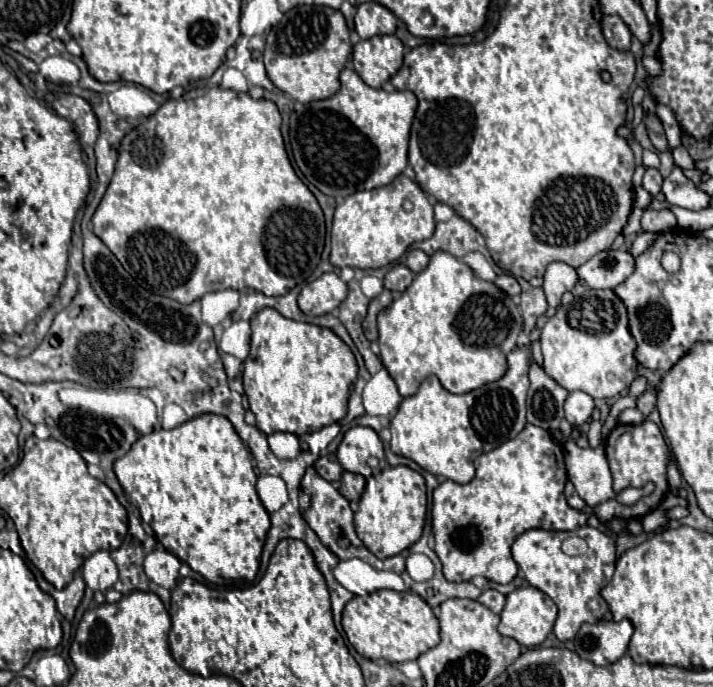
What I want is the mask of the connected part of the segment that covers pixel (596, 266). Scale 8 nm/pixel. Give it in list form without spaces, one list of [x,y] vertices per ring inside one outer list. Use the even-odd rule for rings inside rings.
[[[604,250],[594,254],[586,264],[576,268],[578,278],[594,290],[616,288],[622,284],[634,268],[634,258],[624,250]]]

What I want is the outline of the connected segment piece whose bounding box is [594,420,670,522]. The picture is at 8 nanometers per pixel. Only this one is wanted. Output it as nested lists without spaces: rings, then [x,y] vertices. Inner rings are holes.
[[[644,420],[638,426],[628,426],[628,424],[616,424],[614,426],[614,430],[606,438],[606,458],[608,458],[612,478],[614,478],[614,492],[622,492],[624,488],[630,488],[630,486],[632,488],[642,488],[648,482],[654,484],[654,492],[648,498],[642,498],[640,502],[636,502],[636,506],[624,506],[620,502],[598,504],[594,508],[594,514],[600,518],[600,522],[606,522],[612,516],[622,516],[626,520],[642,518],[660,504],[660,500],[668,492],[668,482],[666,482],[668,452],[670,452],[668,444],[664,442],[664,436],[662,436],[660,428],[650,420]]]

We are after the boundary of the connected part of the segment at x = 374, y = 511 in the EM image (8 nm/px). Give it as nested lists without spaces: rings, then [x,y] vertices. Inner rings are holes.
[[[390,466],[366,480],[360,508],[354,514],[357,535],[380,560],[402,554],[420,536],[426,518],[426,484],[422,474],[408,466]]]

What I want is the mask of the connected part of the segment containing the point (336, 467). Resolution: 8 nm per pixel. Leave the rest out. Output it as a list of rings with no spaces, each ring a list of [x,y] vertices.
[[[326,454],[326,456],[318,458],[318,462],[314,464],[314,468],[316,468],[316,472],[318,472],[324,480],[328,480],[328,482],[340,480],[340,478],[342,478],[342,472],[344,472],[344,468],[340,466],[336,454]]]

